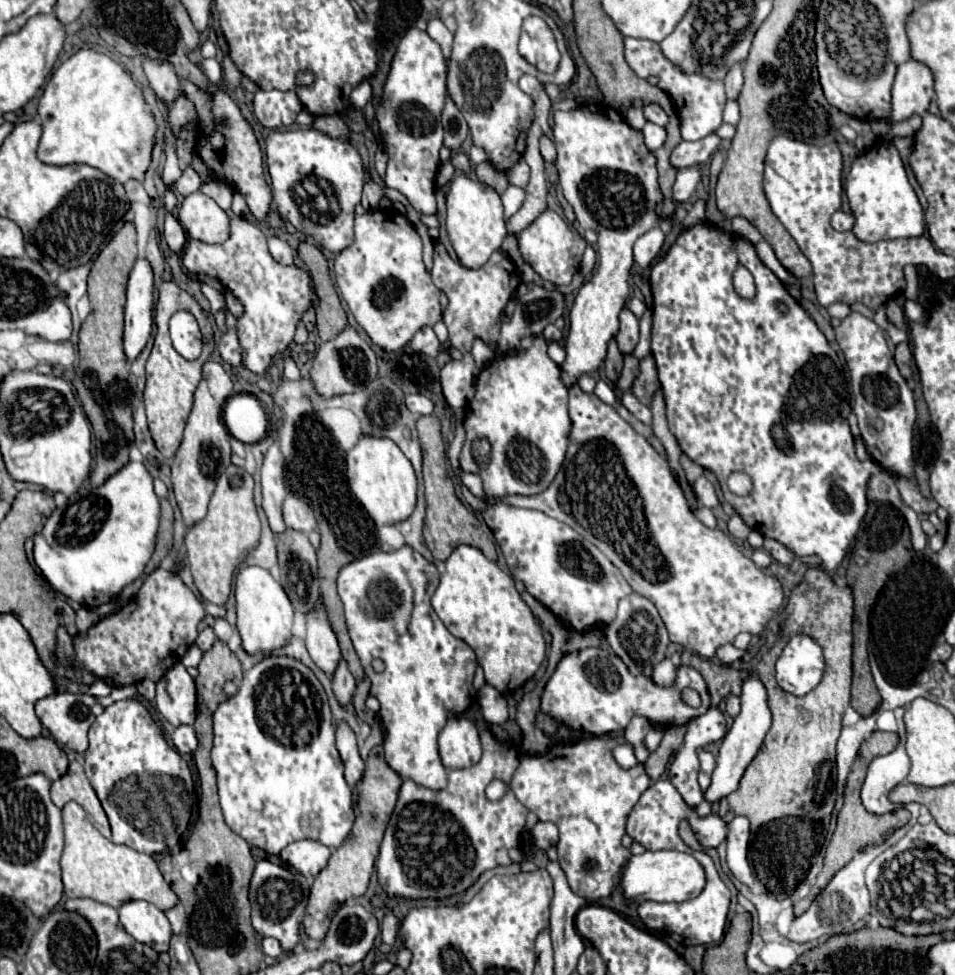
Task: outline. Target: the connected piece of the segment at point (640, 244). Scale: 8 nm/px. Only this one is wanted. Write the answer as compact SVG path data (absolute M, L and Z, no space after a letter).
M659 226L651 228L649 232L645 232L645 234L635 242L635 246L633 246L635 262L637 262L641 268L649 268L651 262L655 260L657 252L659 252L661 246L663 246L663 240L665 240L665 236L663 236L663 232L661 232Z

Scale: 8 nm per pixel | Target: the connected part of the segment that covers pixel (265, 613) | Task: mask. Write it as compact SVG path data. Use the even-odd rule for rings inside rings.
M243 566L235 576L235 600L237 600L237 630L243 638L247 654L269 654L281 648L291 638L293 604L283 586L261 566Z

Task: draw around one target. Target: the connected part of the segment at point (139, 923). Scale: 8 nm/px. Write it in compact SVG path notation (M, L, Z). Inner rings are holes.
M131 900L119 908L123 928L141 944L155 952L167 952L171 940L171 924L167 916L145 900Z

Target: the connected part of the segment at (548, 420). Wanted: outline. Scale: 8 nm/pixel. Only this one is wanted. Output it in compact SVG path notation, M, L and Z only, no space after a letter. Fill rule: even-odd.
M535 336L529 350L503 354L481 370L477 392L465 416L465 430L467 438L461 452L461 468L481 476L485 494L531 496L551 484L565 458L571 420L567 414L567 388L559 380L559 366L547 356L543 336ZM475 440L487 440L491 444L485 468L473 458L471 448Z

